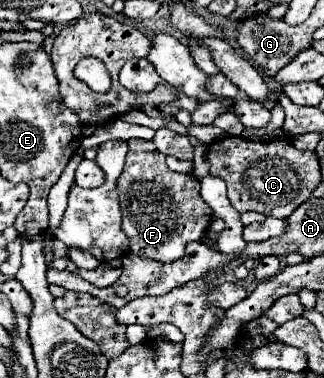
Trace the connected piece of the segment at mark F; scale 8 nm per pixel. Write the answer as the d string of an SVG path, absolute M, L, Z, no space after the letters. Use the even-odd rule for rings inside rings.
M127 140L129 152L125 170L117 182L123 212L123 230L129 238L129 252L157 262L175 262L185 256L185 244L201 240L213 220L211 206L199 194L199 180L167 168L165 156L151 140Z

